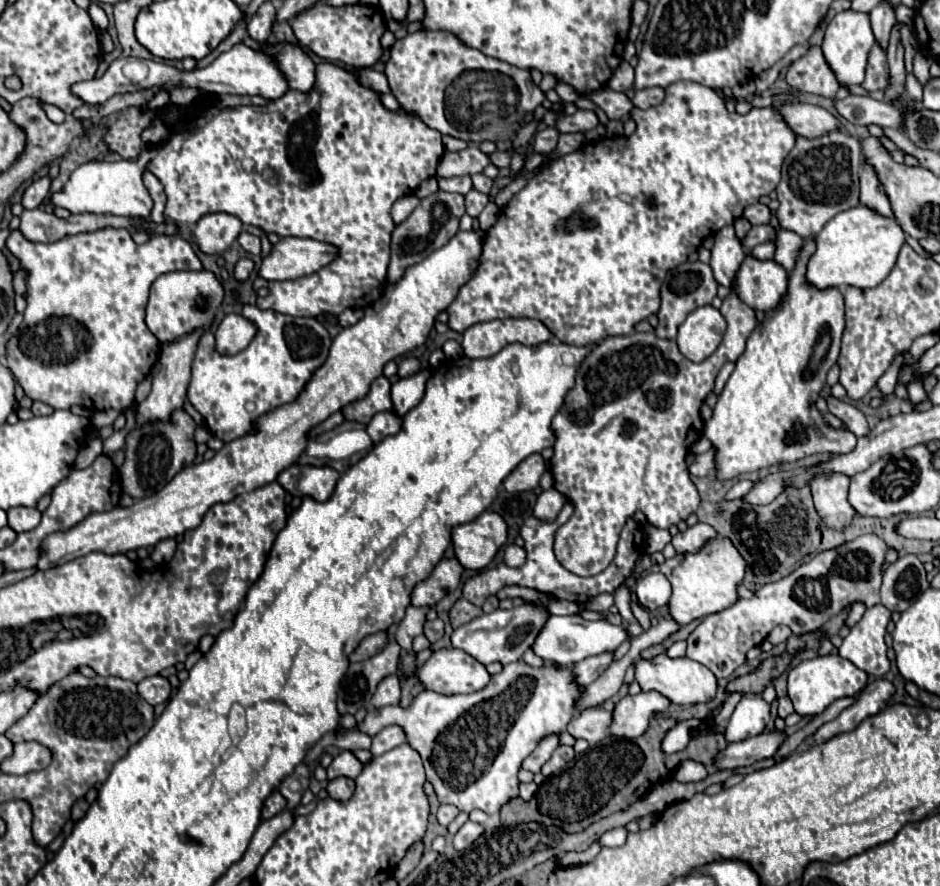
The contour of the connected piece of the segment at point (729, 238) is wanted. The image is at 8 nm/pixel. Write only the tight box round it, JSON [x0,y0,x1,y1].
[709,225,745,287]

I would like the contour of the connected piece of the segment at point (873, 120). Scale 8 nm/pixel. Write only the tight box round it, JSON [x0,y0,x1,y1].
[833,95,901,129]

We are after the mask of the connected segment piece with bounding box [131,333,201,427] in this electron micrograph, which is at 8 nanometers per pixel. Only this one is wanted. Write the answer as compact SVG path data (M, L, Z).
M191 333L183 337L181 341L161 345L161 355L159 355L159 373L153 377L153 389L149 397L143 403L135 403L131 409L135 411L135 427L143 427L145 423L155 423L155 421L167 421L175 409L181 409L185 395L187 395L187 385L189 385L189 375L191 375L191 361L195 353L195 345L201 333Z

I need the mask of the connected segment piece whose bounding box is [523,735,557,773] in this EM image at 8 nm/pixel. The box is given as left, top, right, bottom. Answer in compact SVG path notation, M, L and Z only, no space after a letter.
M549 735L545 739L541 739L541 743L537 745L537 749L523 761L523 769L529 769L531 773L539 773L543 763L551 757L551 753L557 747L557 735Z

